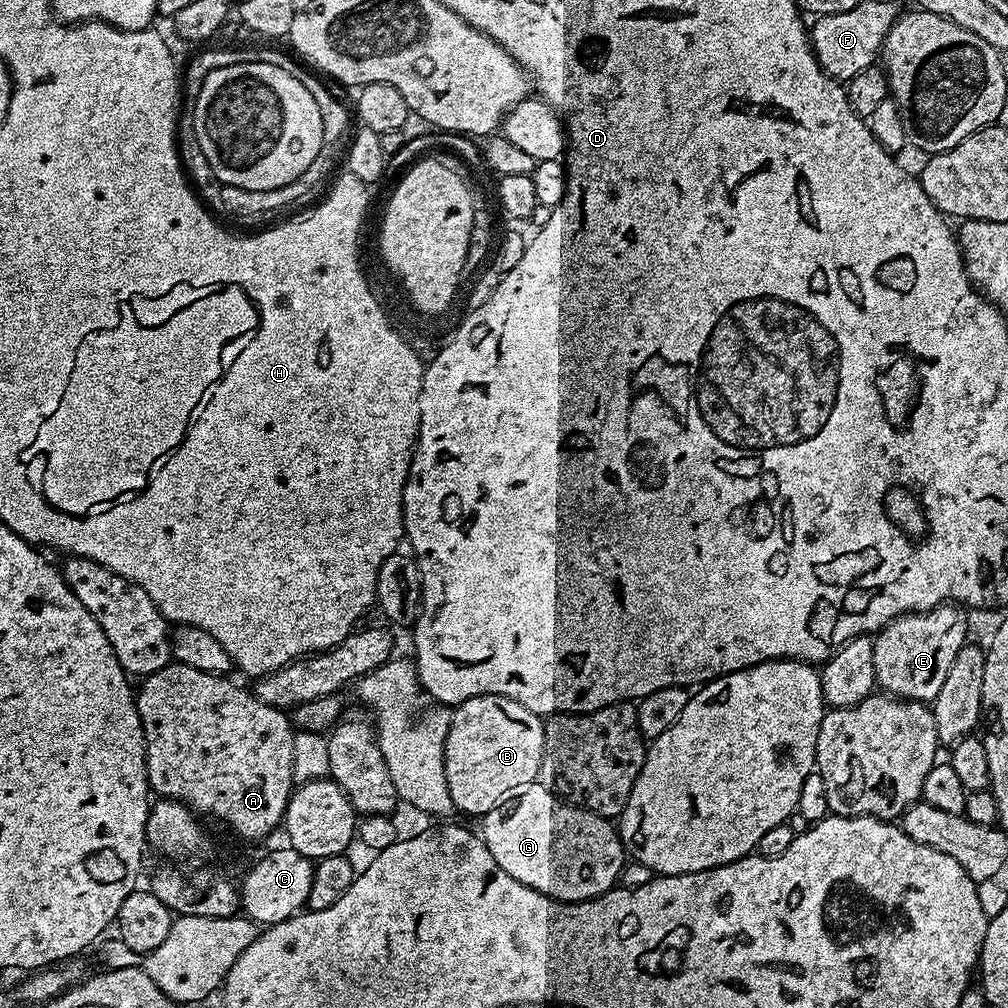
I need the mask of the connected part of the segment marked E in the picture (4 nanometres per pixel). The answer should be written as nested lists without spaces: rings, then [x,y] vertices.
[[[945,602],[925,612],[907,612],[875,633],[872,645],[876,683],[889,696],[930,702],[938,698],[938,689],[954,657],[968,639],[967,611],[955,603]]]

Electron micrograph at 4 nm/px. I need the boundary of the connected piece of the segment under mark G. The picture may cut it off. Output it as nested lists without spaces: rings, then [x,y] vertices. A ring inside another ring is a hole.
[[[538,782],[527,784],[511,802],[490,810],[479,824],[479,835],[494,854],[494,862],[510,878],[554,900],[575,902],[606,894],[617,887],[626,865],[624,843],[609,817],[576,808]]]

